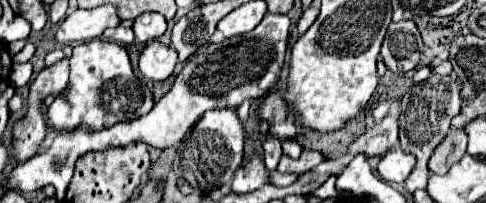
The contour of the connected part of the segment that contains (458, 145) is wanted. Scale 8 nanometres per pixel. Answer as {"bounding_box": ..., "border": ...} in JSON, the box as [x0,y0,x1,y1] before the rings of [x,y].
{"bounding_box":[429,129,467,175],"border":[[[451,129],[449,135],[443,139],[443,143],[435,149],[429,161],[429,169],[433,173],[444,175],[453,163],[457,163],[465,155],[465,151],[467,151],[467,133],[463,129]]]}

